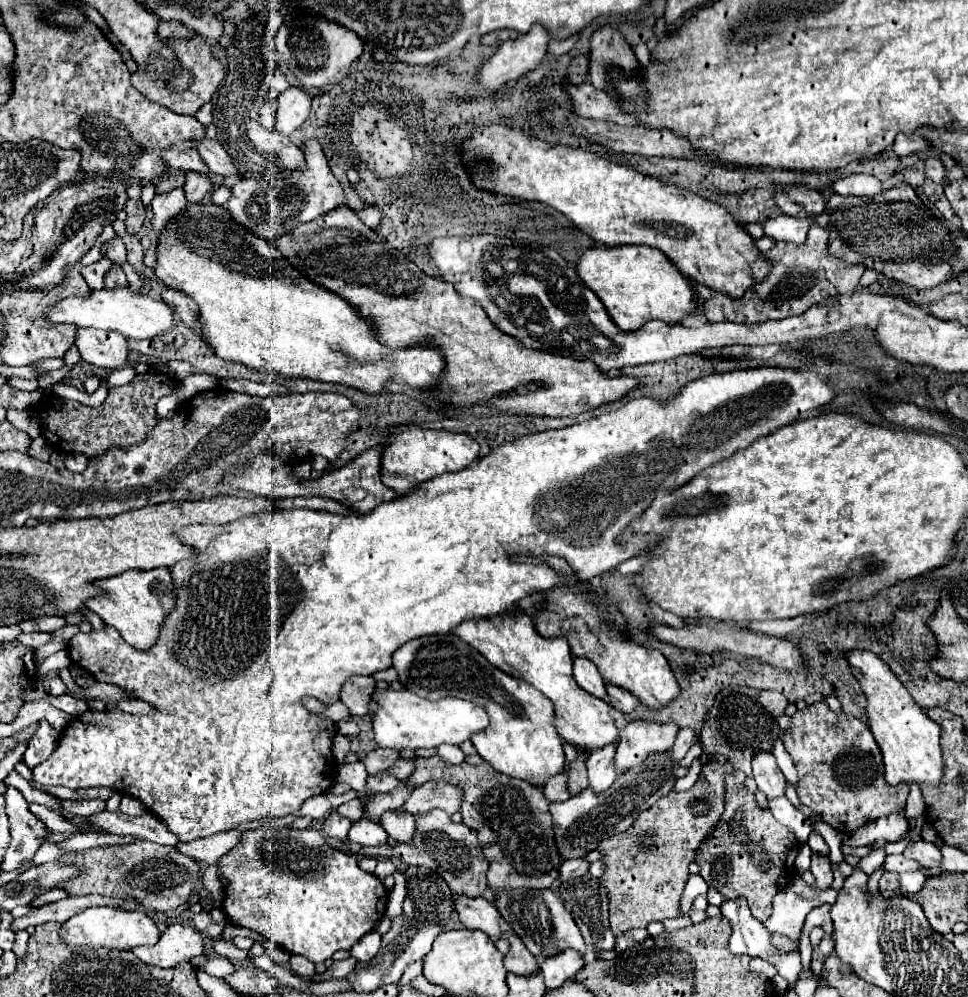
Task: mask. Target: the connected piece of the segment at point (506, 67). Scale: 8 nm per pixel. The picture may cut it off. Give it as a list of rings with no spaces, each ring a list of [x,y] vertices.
[[[533,25],[529,33],[501,43],[499,51],[481,65],[481,85],[495,91],[507,81],[519,79],[527,71],[533,71],[545,57],[549,41],[549,33],[545,33],[541,25]]]

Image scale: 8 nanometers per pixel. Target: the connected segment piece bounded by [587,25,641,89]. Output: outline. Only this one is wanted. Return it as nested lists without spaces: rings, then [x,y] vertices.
[[[611,25],[599,27],[591,35],[589,53],[589,83],[597,89],[607,89],[607,65],[619,65],[625,73],[641,73],[641,65],[629,47],[627,39]]]

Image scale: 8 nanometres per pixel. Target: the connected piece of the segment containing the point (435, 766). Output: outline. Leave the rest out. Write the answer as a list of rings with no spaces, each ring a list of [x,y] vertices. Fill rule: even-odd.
[[[417,757],[415,763],[417,769],[409,777],[413,785],[431,779],[445,779],[463,787],[463,823],[477,831],[479,845],[489,861],[487,881],[491,893],[517,887],[551,887],[551,883],[559,879],[559,867],[563,859],[553,841],[549,801],[539,789],[535,789],[527,781],[497,773],[489,763],[469,765],[467,761],[463,761],[461,765],[451,765],[445,763],[441,757]]]

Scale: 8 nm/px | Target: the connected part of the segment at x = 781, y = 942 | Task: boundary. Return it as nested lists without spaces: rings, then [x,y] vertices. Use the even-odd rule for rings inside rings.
[[[773,933],[773,945],[777,945],[777,949],[781,949],[781,953],[787,953],[789,949],[799,949],[799,941],[793,941],[779,933]]]

